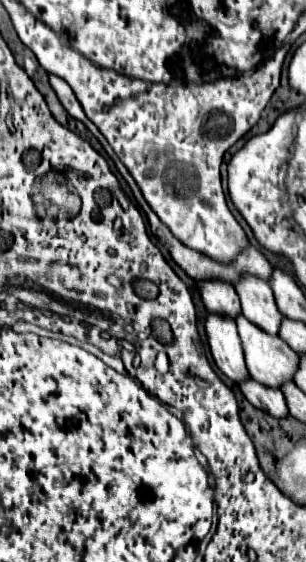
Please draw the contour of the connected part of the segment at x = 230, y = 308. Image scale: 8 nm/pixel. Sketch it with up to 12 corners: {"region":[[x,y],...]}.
{"region":[[198,282],[208,312],[236,316],[240,300],[228,282]]}

